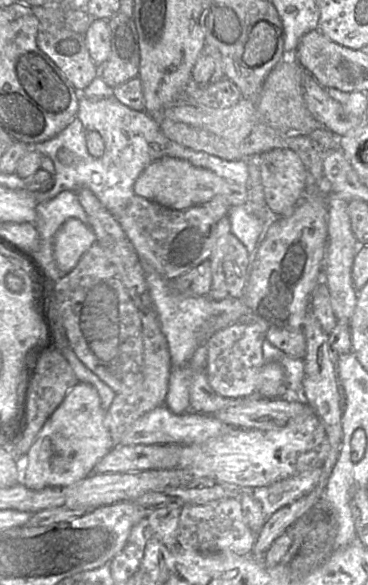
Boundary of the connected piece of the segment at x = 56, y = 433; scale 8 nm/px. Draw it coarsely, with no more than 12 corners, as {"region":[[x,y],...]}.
{"region":[[92,385],[74,386],[26,454],[24,485],[67,486],[113,448]]}

